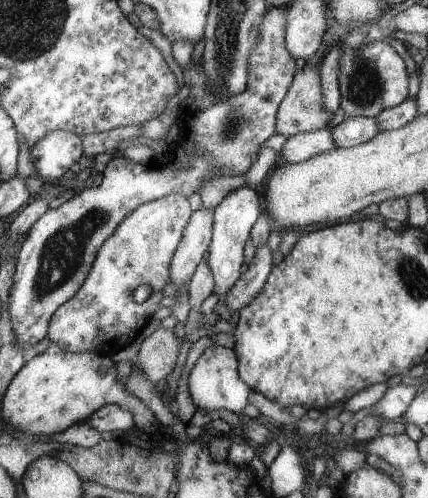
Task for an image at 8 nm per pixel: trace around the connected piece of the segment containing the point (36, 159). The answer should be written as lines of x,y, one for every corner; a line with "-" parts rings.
52,130
44,139
30,148
30,161
41,178
57,180
62,178
75,162
83,163
85,158
84,139
73,131

